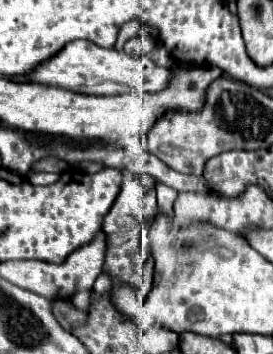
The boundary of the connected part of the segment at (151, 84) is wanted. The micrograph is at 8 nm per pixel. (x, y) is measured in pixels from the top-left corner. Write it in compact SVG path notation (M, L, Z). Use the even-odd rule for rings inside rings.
M72 41L60 53L56 53L50 61L42 63L28 77L42 85L62 87L70 91L78 91L84 95L120 95L120 93L158 93L166 89L170 83L170 69L156 65L148 57L132 57L124 51L102 49L90 41Z

